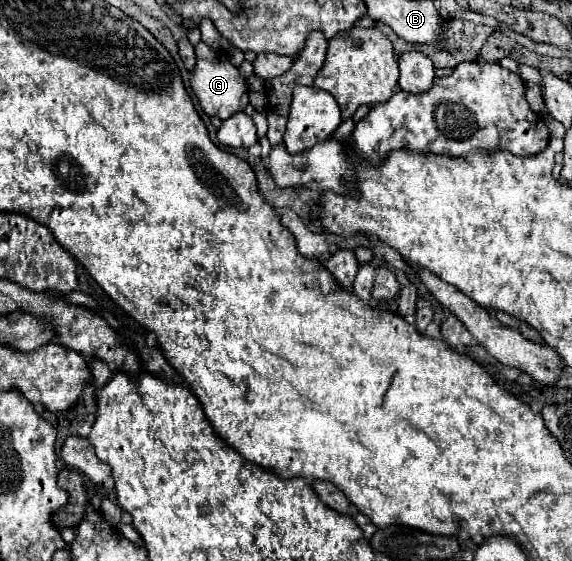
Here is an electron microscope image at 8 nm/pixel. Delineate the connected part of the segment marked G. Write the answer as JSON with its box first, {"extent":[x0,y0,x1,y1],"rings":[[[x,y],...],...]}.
{"extent":[191,43,249,119],"rings":[[[205,43],[195,45],[195,55],[197,55],[197,65],[191,75],[191,89],[195,91],[201,109],[209,117],[219,117],[219,119],[227,119],[233,113],[243,111],[249,105],[249,99],[247,99],[249,89],[245,85],[245,79],[239,75],[239,69],[235,65],[231,65],[231,61],[227,59],[225,53],[213,51]]]}

